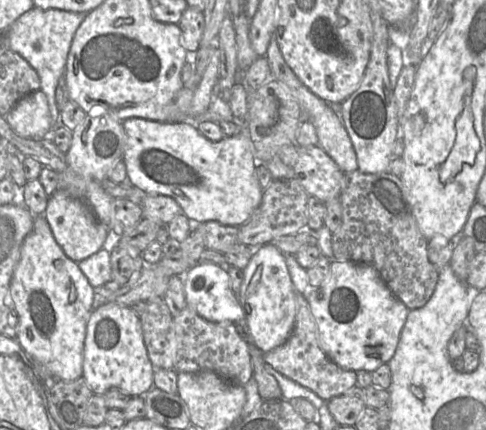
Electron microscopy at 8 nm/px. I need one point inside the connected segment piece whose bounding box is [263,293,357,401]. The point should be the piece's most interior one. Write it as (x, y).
(300, 358)

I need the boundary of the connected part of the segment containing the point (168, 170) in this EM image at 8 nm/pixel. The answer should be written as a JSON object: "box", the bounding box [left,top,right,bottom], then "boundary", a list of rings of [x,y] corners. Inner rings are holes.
{"box":[122,117,263,226],"boundary":[[[247,117],[239,123],[241,130],[238,134],[230,137],[223,137],[219,141],[211,141],[204,137],[197,129],[194,122],[156,122],[141,118],[129,118],[122,122],[125,131],[125,145],[123,161],[126,165],[127,176],[130,182],[136,187],[143,190],[148,195],[164,195],[173,198],[183,210],[183,214],[189,218],[192,223],[207,221],[217,221],[226,226],[241,226],[254,213],[261,203],[263,189],[260,187],[256,177],[256,166],[258,161],[253,153],[253,144],[251,141],[250,131],[247,125]]]}

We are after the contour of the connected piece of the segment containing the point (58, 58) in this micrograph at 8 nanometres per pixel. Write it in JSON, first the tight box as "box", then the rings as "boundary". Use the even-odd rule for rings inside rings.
{"box":[4,7,87,133],"boundary":[[[34,7],[32,10],[21,15],[4,32],[8,38],[9,50],[23,57],[39,76],[40,91],[47,97],[52,117],[52,133],[54,133],[54,128],[60,125],[60,111],[55,102],[55,91],[60,77],[65,73],[73,37],[87,14],[86,12],[69,12],[59,9],[44,10]]]}

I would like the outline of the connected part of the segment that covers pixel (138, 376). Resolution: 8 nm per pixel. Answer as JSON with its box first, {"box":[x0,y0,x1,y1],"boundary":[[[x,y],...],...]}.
{"box":[82,302,154,397],"boundary":[[[107,302],[98,306],[87,322],[83,352],[82,377],[94,395],[103,395],[109,390],[118,390],[130,397],[142,396],[154,387],[154,371],[143,339],[142,324],[132,307]]]}

